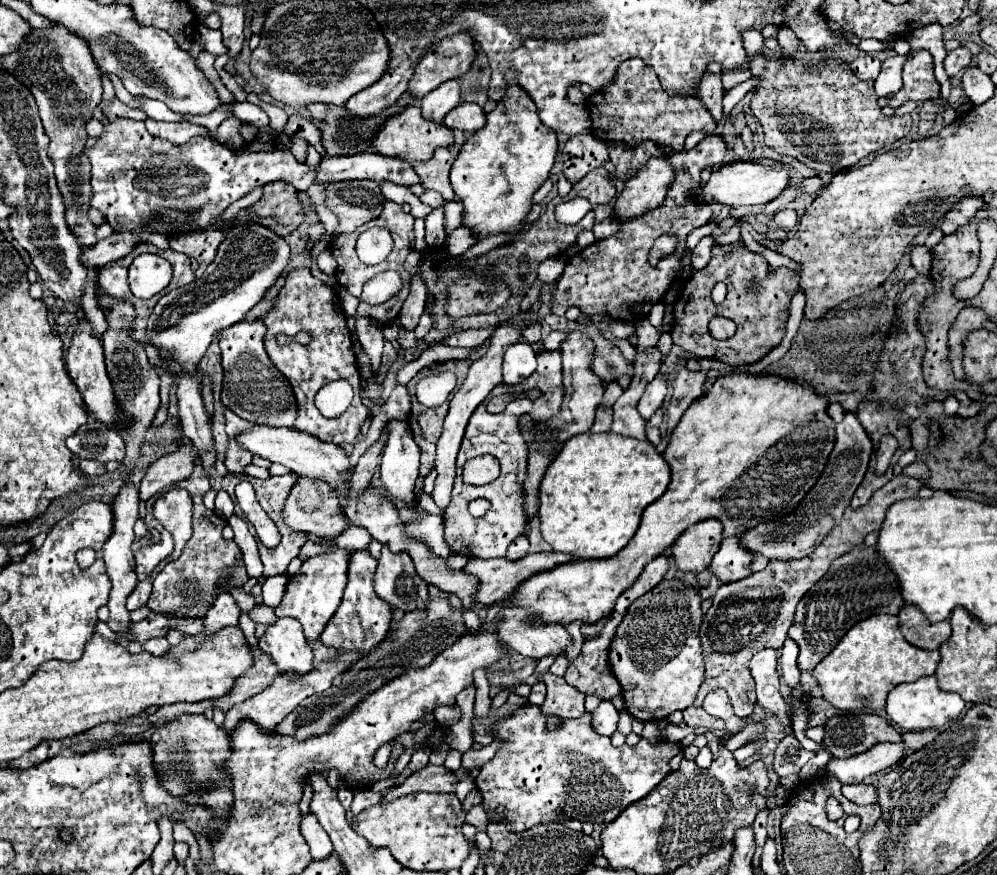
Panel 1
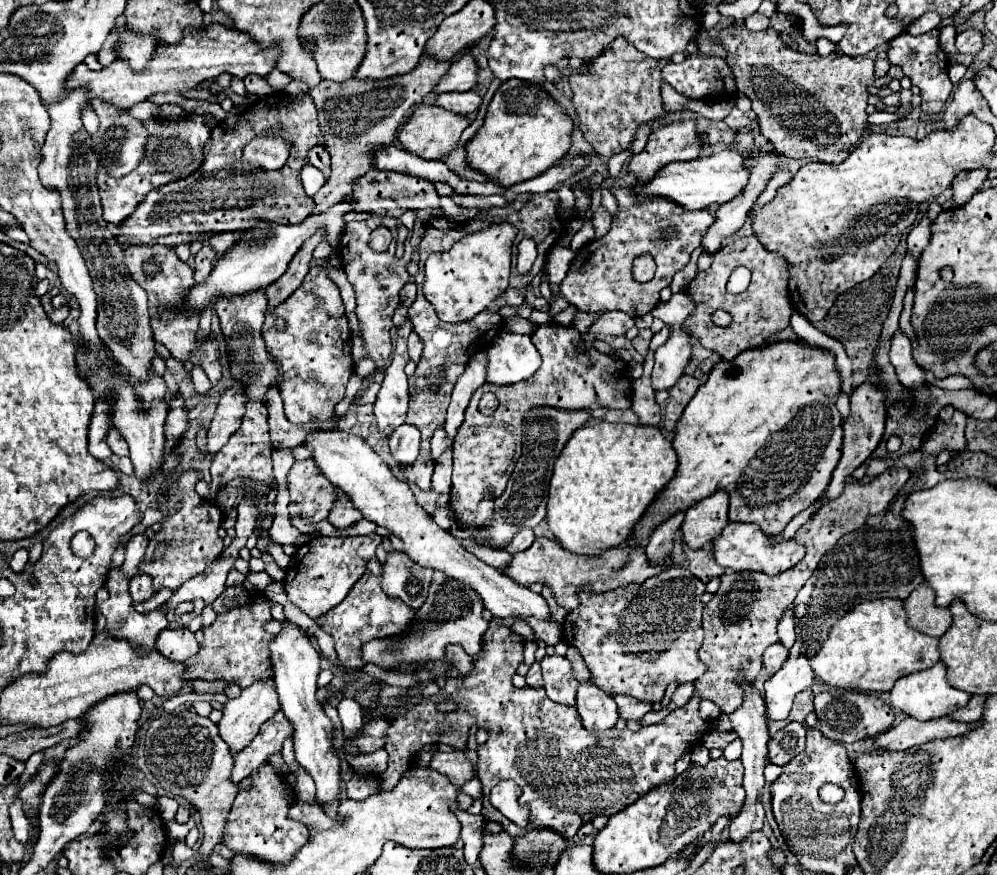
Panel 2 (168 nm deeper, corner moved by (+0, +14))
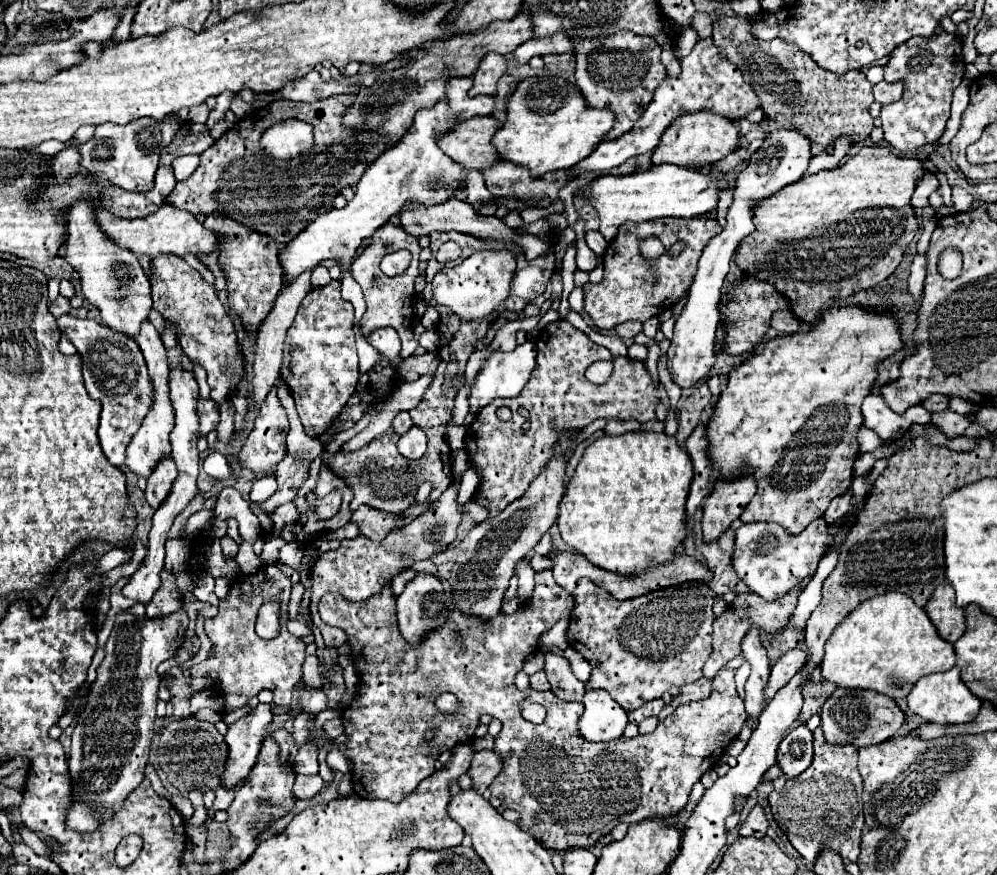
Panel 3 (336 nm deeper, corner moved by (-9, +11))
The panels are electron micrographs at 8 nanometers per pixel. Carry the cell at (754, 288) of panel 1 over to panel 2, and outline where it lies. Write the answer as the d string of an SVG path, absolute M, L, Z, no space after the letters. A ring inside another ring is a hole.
M732 242L716 252L712 266L706 272L698 272L688 292L694 296L696 310L686 322L686 330L702 342L704 348L720 354L724 360L734 360L740 352L764 346L766 338L790 324L792 306L788 298L788 268L784 258L776 252L768 252L760 242ZM736 266L746 266L752 272L752 282L742 294L728 294L726 282ZM724 310L732 316L730 326L716 326L712 314Z

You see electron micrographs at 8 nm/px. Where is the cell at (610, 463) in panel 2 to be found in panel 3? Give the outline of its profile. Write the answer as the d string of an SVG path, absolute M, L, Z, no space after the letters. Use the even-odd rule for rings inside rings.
M653 431L603 435L585 449L575 473L569 479L557 517L561 537L569 547L585 555L601 569L621 575L643 573L653 559L657 559L657 563L669 561L675 553L675 547L685 539L685 501L691 479L691 459L679 449L675 437Z

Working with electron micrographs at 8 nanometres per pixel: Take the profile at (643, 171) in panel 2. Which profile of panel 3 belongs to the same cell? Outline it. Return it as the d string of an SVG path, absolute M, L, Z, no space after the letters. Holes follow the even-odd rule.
M695 111L691 115L681 115L677 117L663 133L661 143L651 155L653 165L663 165L663 163L673 163L673 165L689 165L689 167L705 167L713 165L715 161L727 157L735 147L737 147L737 137L739 127L721 115L709 113L709 111Z

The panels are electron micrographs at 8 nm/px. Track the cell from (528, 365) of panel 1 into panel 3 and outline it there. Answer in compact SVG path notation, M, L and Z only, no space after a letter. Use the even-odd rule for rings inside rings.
M525 341L523 345L517 345L511 353L503 353L503 351L491 353L491 357L487 359L485 367L477 373L475 383L471 387L471 393L469 393L471 413L477 413L495 397L517 397L521 393L521 389L525 387L525 383L529 381L533 369L537 367L535 357L537 357L537 351L535 351L533 341Z

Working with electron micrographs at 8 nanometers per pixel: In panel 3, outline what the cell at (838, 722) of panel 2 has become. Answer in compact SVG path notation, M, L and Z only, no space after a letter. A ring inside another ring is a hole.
M837 689L821 709L821 729L825 739L833 745L855 745L855 747L869 747L883 743L897 735L905 721L903 711L897 703L877 691L863 691L863 689Z

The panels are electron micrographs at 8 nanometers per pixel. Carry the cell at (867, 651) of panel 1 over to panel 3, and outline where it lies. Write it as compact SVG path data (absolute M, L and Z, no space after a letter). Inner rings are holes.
M885 593L863 601L831 633L821 661L823 679L837 687L873 689L891 699L907 697L919 677L955 665L953 645L943 641L927 613L905 593Z

